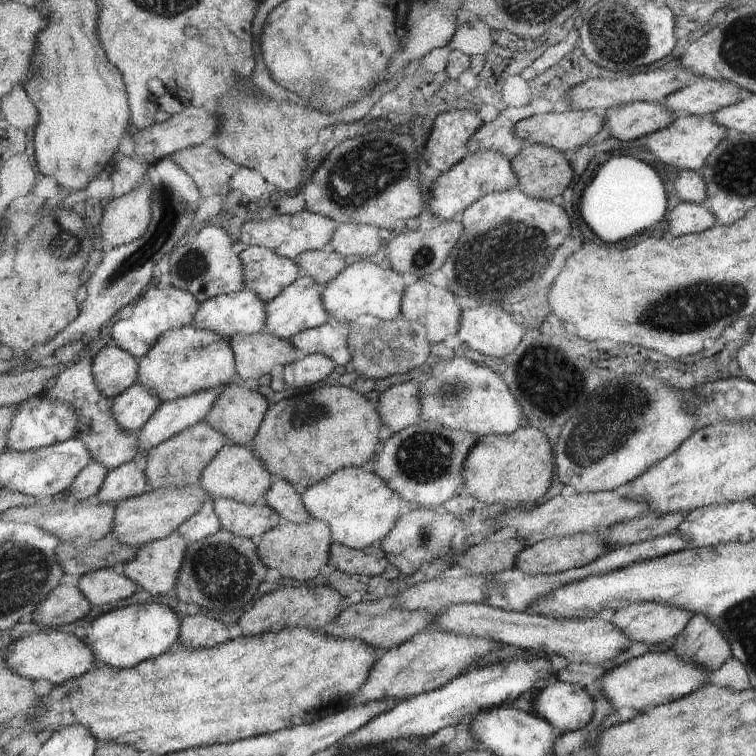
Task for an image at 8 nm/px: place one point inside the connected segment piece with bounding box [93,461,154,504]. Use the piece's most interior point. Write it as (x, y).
(127, 481)

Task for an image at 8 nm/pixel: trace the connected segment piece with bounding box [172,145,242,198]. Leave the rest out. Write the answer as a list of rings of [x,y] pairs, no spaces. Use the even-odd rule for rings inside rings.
[[[205,145],[184,149],[173,154],[172,158],[192,179],[201,197],[218,195],[224,198],[231,190],[233,174],[242,168],[217,149]]]

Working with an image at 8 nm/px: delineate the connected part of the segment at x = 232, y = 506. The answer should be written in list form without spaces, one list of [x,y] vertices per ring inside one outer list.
[[[219,498],[213,502],[222,529],[236,536],[258,541],[284,521],[277,510],[264,503],[244,504],[231,498]]]

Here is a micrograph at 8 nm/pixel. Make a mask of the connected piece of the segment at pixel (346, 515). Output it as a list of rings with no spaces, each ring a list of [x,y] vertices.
[[[348,467],[333,473],[325,481],[302,491],[301,498],[305,508],[309,510],[314,519],[323,520],[333,528],[333,540],[335,543],[345,544],[353,549],[365,549],[373,544],[383,542],[389,534],[397,528],[397,522],[404,516],[401,494],[393,491],[379,474],[370,467]]]

